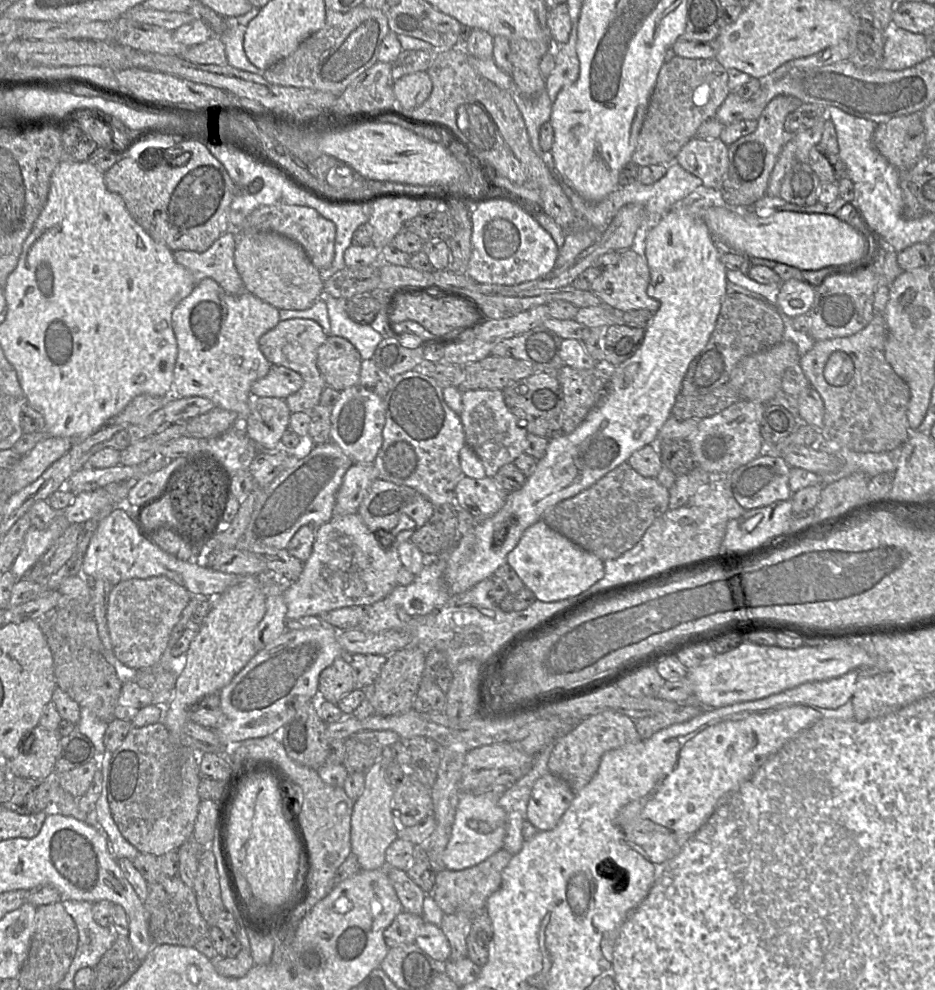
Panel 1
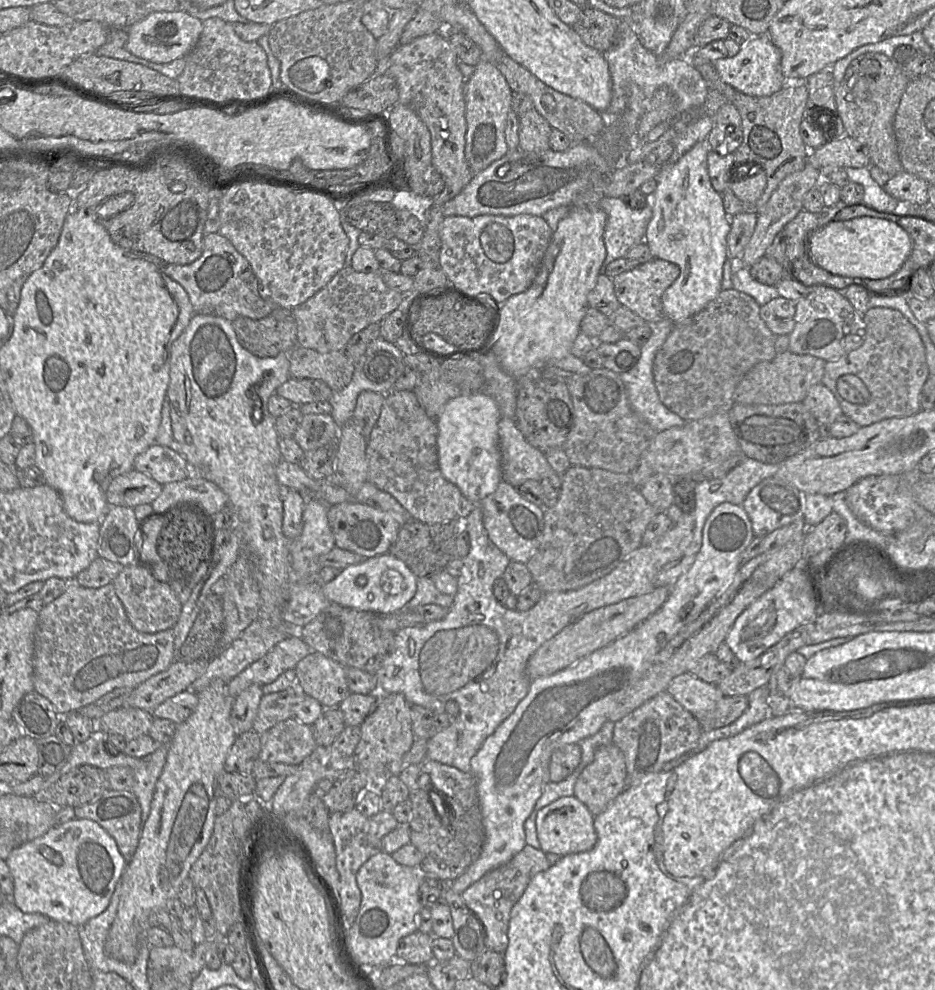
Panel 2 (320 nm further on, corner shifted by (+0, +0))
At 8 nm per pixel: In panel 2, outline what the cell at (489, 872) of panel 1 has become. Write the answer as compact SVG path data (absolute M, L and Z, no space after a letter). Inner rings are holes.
M526 844L523 850L509 862L490 871L463 891L461 894L463 900L484 926L486 949L502 954L505 952L508 946L508 929L512 908L525 892L531 879L550 866L546 854L541 849L537 850Z

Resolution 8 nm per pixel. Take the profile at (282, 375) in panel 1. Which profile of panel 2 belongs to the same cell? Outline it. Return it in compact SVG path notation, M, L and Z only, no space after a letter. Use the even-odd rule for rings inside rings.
M290 377L276 389L276 393L293 405L329 401L333 390L322 380Z

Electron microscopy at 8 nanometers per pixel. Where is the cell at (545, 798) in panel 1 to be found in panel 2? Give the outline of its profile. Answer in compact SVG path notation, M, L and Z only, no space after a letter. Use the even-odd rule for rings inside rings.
M575 796L559 798L542 808L536 818L537 837L544 853L560 856L592 850L598 841L594 817L589 809Z

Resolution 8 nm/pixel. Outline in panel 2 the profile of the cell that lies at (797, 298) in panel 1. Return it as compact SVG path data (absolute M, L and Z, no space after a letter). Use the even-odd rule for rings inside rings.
M777 297L760 307L760 316L776 335L789 335L795 327L796 301Z

